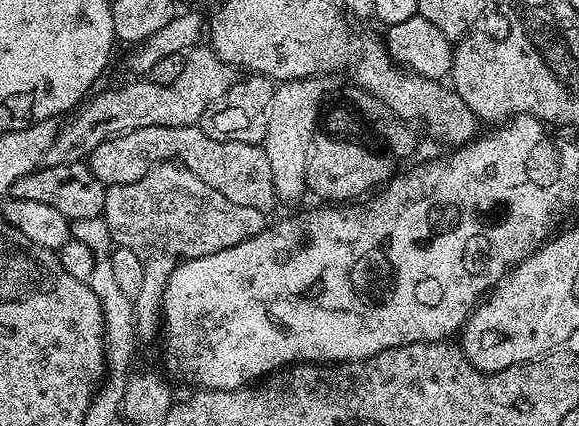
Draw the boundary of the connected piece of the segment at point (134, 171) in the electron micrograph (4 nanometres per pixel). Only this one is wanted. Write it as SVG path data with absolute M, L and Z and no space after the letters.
M202 125L194 126L150 126L129 130L126 134L119 134L115 138L105 140L93 148L89 155L89 165L93 176L107 186L133 184L133 180L141 180L154 166L161 162L178 160L185 169L193 172L193 176L201 176L209 188L217 188L225 200L233 200L233 204L241 204L241 208L257 208L270 212L277 206L275 189L273 188L273 168L269 168L269 156L265 156L262 145L250 146L233 140L213 140L213 136L205 136Z

